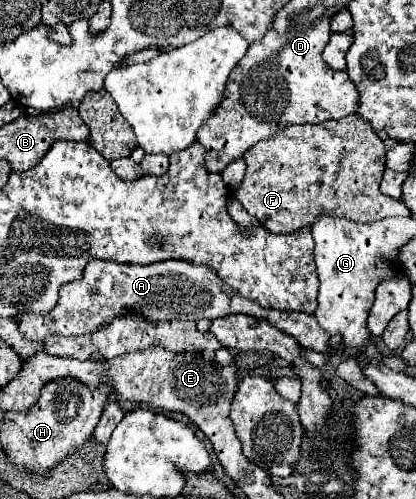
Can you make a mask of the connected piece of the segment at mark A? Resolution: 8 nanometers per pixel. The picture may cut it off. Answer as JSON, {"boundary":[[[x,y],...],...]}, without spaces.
{"boundary":[[[91,259],[83,271],[81,281],[65,283],[59,289],[57,305],[47,315],[25,313],[21,317],[21,329],[31,341],[43,341],[43,337],[49,337],[51,333],[77,337],[79,333],[95,331],[97,327],[111,321],[111,317],[117,317],[127,309],[133,313],[143,313],[151,321],[199,321],[245,313],[265,319],[267,323],[271,323],[271,327],[291,335],[305,349],[335,355],[329,345],[331,335],[319,327],[313,315],[263,309],[259,303],[245,299],[231,287],[223,285],[213,267],[181,259],[167,259],[151,265],[123,265],[115,261]]]}

